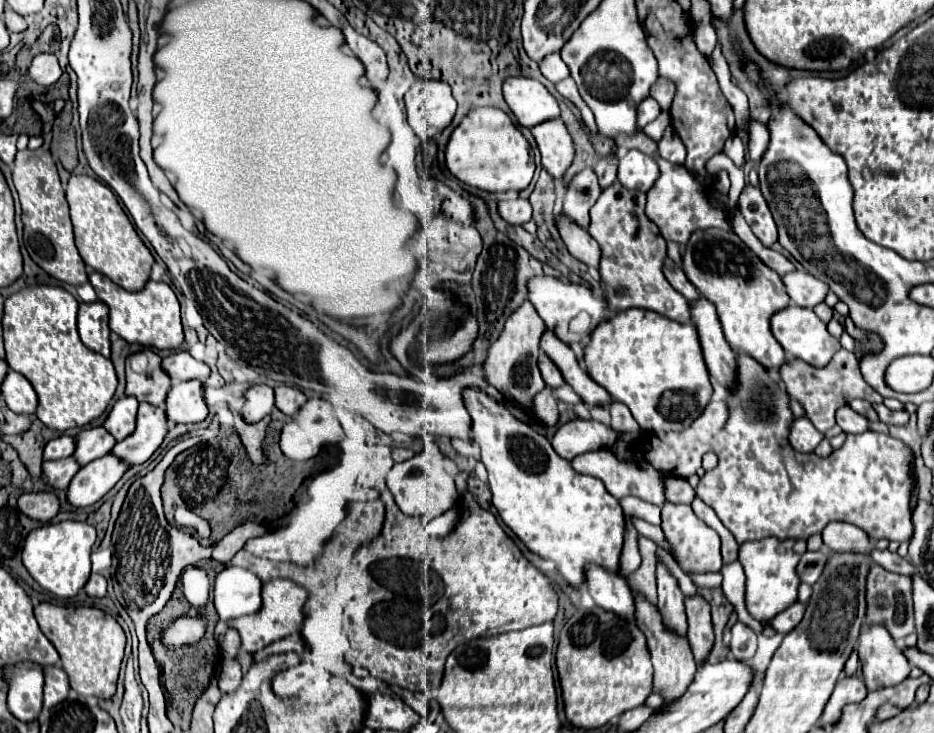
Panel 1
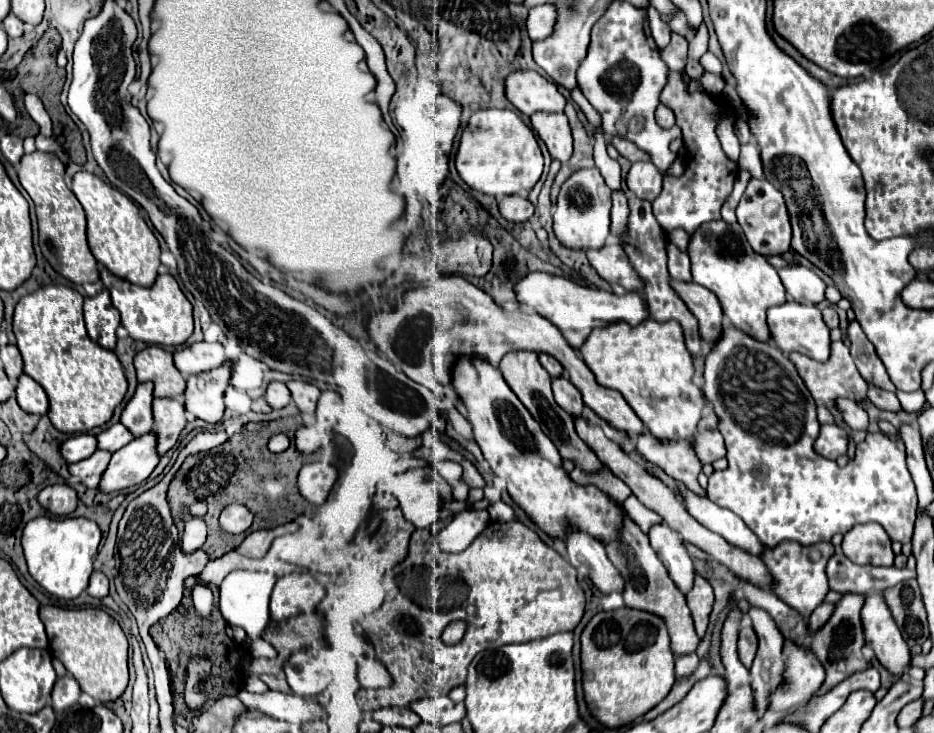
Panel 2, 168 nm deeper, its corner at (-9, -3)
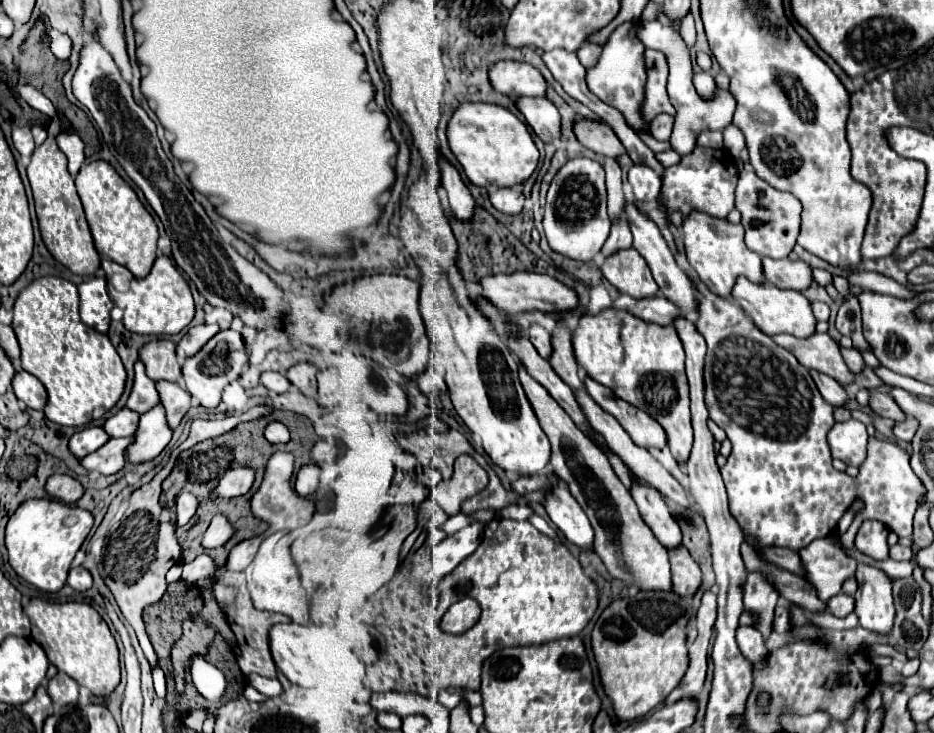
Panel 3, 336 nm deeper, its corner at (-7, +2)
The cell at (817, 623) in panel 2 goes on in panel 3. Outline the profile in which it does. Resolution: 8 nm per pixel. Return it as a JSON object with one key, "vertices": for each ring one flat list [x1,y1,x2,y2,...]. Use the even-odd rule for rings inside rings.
{"vertices":[[839,593,839,595,835,595,833,599,827,601,827,609,825,611,831,613,831,615,835,615,835,617,845,617,847,613,853,611,853,607,855,607,853,597,849,597,845,593]]}

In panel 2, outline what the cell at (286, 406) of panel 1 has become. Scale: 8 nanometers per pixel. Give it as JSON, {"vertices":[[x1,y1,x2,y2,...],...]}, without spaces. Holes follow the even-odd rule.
{"vertices":[[291,380,291,382,287,382,287,388,291,390,291,396,293,396,293,402,297,404,297,408,303,414,313,416,317,400,319,400,319,394,321,394,319,388,309,384,309,382,303,382,303,380]]}

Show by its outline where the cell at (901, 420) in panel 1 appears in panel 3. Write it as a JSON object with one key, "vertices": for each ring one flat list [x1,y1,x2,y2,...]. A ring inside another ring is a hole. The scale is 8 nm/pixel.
{"vertices":[[841,347,841,355,843,355,847,367,849,367,855,375,865,371,865,361,863,361,863,357,861,357,861,353,859,353,857,349,853,349,853,347,851,347,851,349,843,349,843,347]]}

